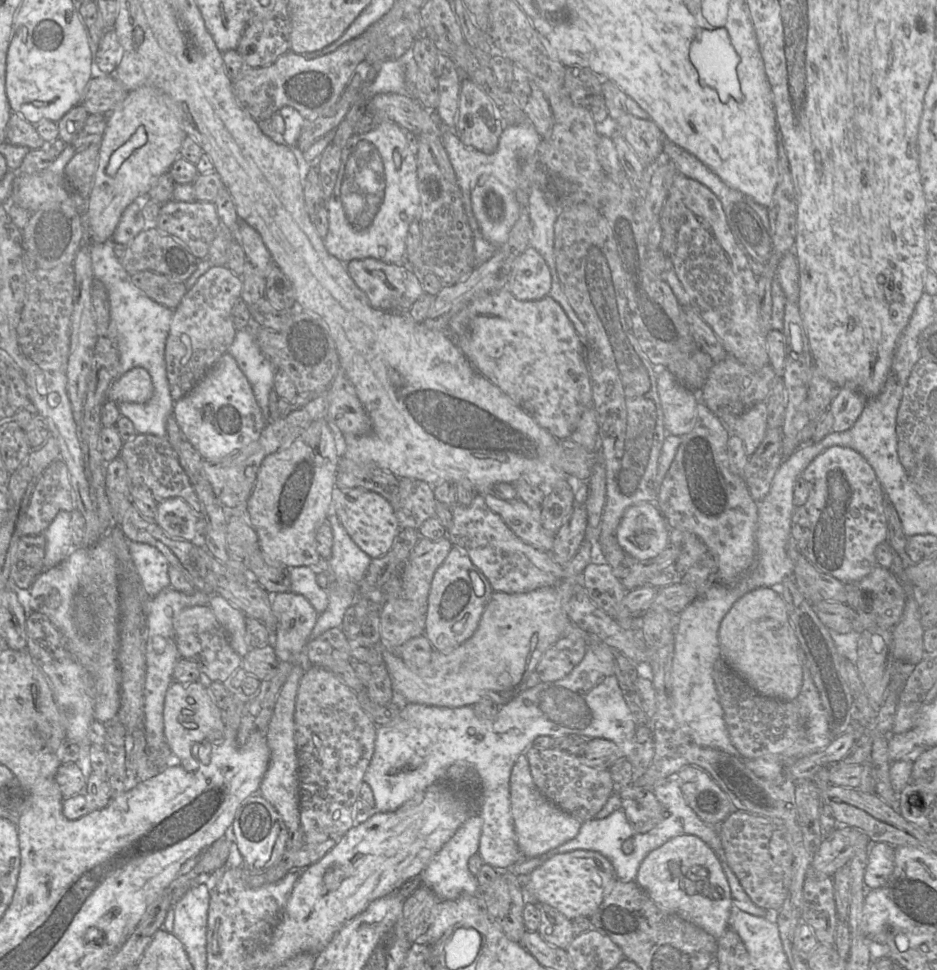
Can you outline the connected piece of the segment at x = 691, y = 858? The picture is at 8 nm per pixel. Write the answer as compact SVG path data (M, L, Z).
M676 836L651 851L641 862L635 882L646 891L663 912L681 916L717 940L730 927L733 906L728 880L715 852L697 836Z

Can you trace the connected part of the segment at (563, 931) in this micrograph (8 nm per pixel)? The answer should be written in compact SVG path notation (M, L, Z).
M537 903L536 906L540 912L537 930L540 937L553 947L568 948L575 937L572 921L548 904Z

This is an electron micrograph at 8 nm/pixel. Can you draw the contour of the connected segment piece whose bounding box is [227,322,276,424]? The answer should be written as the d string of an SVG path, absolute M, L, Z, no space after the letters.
M255 325L237 330L228 349L252 387L255 399L262 411L266 424L269 416L269 396L274 387L274 365L261 352L256 338Z

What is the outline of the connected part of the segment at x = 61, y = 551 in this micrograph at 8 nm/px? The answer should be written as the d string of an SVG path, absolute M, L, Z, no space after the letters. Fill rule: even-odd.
M61 511L43 533L46 539L43 571L62 563L76 547L73 545L71 513Z

